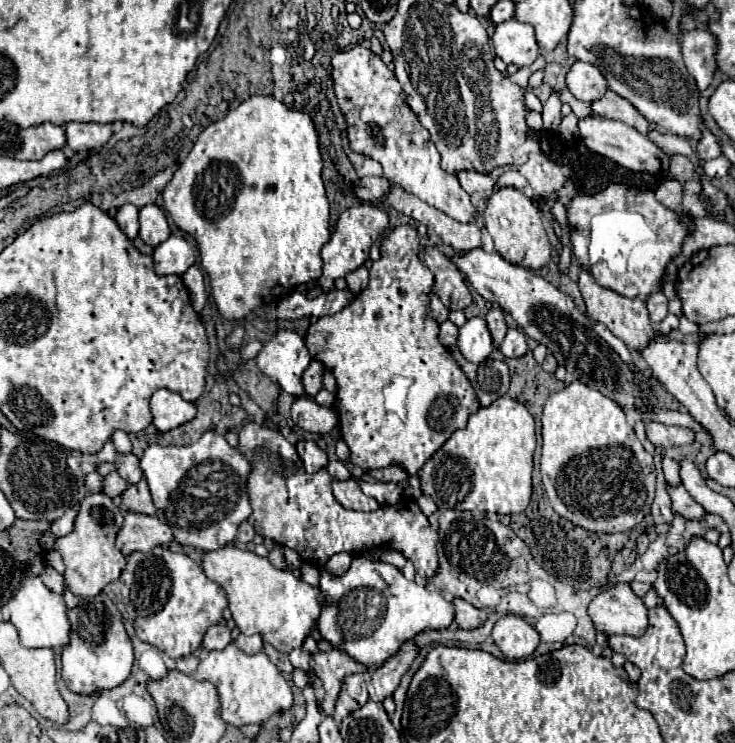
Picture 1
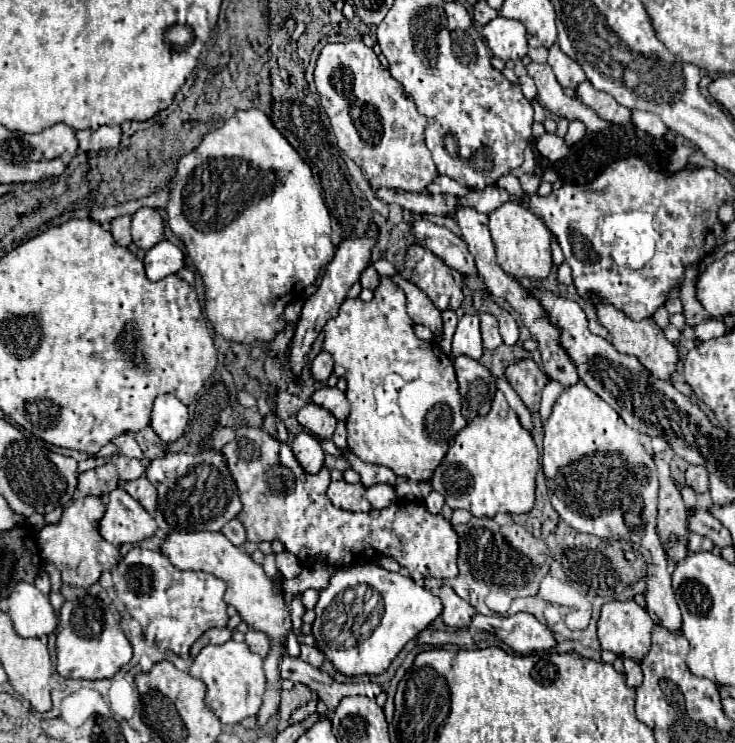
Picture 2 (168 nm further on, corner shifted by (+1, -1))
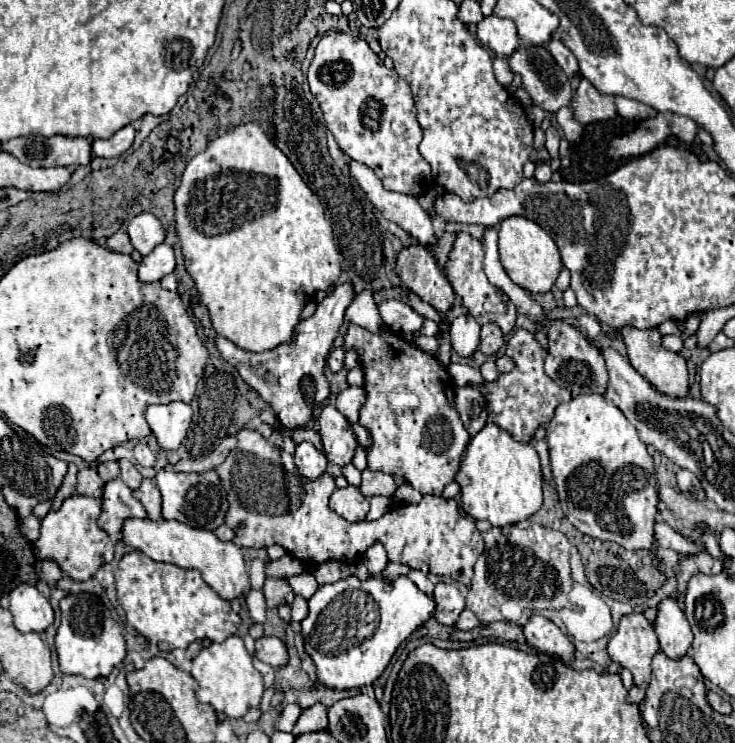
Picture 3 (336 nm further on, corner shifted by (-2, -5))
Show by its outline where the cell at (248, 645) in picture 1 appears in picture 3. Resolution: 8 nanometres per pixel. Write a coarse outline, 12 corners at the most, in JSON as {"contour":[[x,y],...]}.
{"contour":[[277,637],[255,641],[255,657],[277,669],[287,647]]}

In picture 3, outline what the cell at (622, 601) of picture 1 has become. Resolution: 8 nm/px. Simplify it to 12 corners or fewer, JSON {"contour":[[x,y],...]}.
{"contour":[[641,613],[621,617],[607,649],[613,661],[649,681],[659,651]]}

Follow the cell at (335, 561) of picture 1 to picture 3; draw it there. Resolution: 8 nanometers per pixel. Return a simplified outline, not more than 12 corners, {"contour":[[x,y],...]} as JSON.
{"contour":[[277,577],[265,579],[263,591],[269,609],[295,597],[289,583]]}

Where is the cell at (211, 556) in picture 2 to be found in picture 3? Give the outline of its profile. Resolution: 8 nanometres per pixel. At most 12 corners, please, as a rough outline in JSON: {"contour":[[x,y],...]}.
{"contour":[[127,519],[123,541],[201,571],[225,601],[251,591],[241,547],[177,521]]}

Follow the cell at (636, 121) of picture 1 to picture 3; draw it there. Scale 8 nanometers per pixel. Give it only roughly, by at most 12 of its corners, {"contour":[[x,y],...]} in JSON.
{"contour":[[585,77],[571,107],[581,125],[617,117],[615,99]]}

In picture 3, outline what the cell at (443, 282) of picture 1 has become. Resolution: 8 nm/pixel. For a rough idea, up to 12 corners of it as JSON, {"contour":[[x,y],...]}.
{"contour":[[405,247],[397,275],[437,313],[455,291],[427,247]]}

